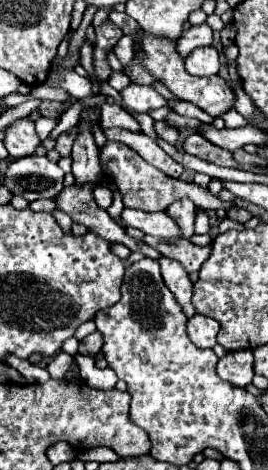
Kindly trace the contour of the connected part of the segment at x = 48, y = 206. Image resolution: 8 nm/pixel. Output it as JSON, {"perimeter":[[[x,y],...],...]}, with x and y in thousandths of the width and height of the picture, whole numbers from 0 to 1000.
{"perimeter":[[[146,423],[108,434],[108,443],[123,449],[198,451],[213,432],[201,423]]]}

